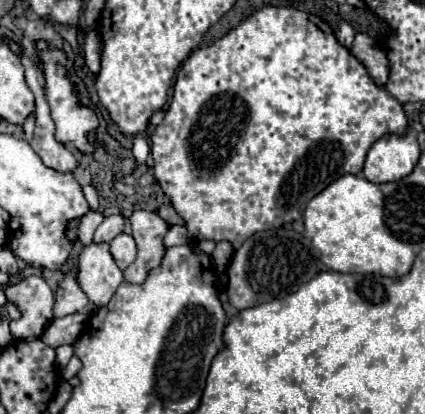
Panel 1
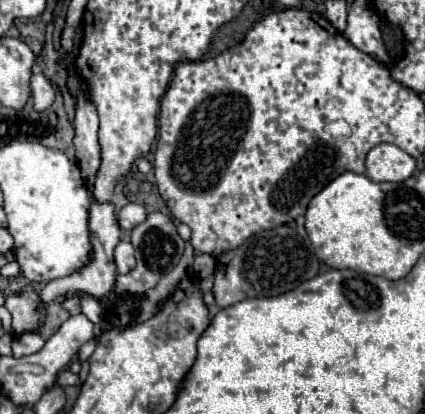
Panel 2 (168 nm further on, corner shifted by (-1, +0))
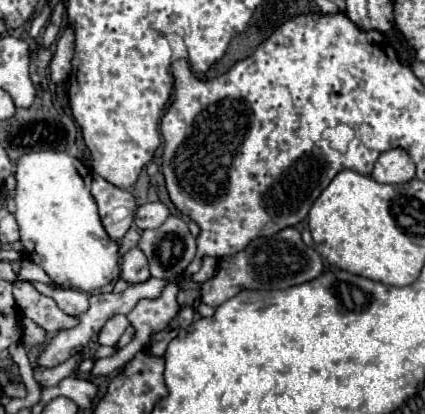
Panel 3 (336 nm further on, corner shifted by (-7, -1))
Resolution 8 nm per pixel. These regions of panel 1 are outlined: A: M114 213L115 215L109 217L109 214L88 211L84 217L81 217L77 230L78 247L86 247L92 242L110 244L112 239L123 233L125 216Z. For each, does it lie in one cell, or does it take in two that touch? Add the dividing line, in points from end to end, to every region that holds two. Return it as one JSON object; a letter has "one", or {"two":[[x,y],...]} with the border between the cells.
{"A":{"two":[[105,215],[92,235],[93,241]]}}

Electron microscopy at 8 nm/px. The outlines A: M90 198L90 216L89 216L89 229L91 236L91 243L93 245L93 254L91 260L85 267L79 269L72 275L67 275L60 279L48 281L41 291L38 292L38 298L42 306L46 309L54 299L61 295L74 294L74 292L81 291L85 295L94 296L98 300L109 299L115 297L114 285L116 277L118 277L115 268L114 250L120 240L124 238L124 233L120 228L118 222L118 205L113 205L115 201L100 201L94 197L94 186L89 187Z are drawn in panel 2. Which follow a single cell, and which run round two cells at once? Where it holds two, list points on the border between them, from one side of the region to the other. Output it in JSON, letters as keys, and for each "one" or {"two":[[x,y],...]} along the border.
{"A":"one"}

